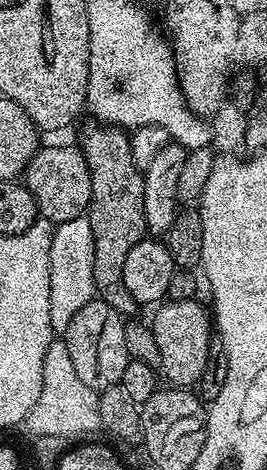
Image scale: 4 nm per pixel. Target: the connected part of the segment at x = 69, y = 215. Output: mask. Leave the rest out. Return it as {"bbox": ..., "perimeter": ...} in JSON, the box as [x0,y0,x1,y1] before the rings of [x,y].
{"bbox":[25,146,91,225],"perimeter":[[[40,146],[27,166],[25,186],[35,198],[40,216],[53,225],[84,218],[87,208],[91,205],[91,174],[78,146]]]}

